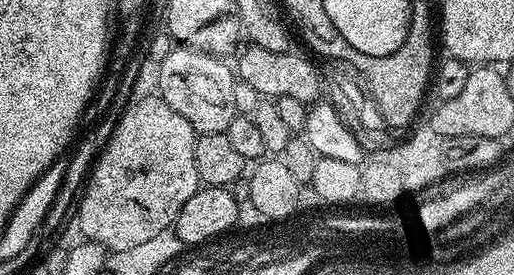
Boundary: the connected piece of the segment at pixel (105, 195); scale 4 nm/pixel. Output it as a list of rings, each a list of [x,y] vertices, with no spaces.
[[[157,96],[137,101],[127,104],[122,110],[118,125],[106,148],[99,152],[76,205],[78,229],[86,236],[83,238],[101,245],[103,250],[111,254],[129,254],[141,250],[141,245],[156,240],[165,229],[167,232],[180,215],[184,203],[188,203],[188,199],[192,199],[194,192],[200,188],[194,154],[196,132],[192,125]]]

